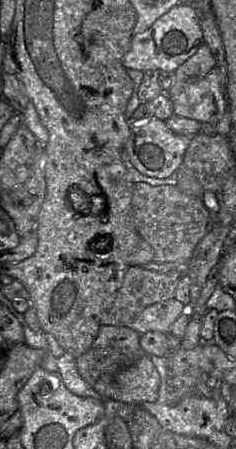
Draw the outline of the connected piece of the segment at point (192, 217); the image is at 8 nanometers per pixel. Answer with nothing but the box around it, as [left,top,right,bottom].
[132,183,214,263]

